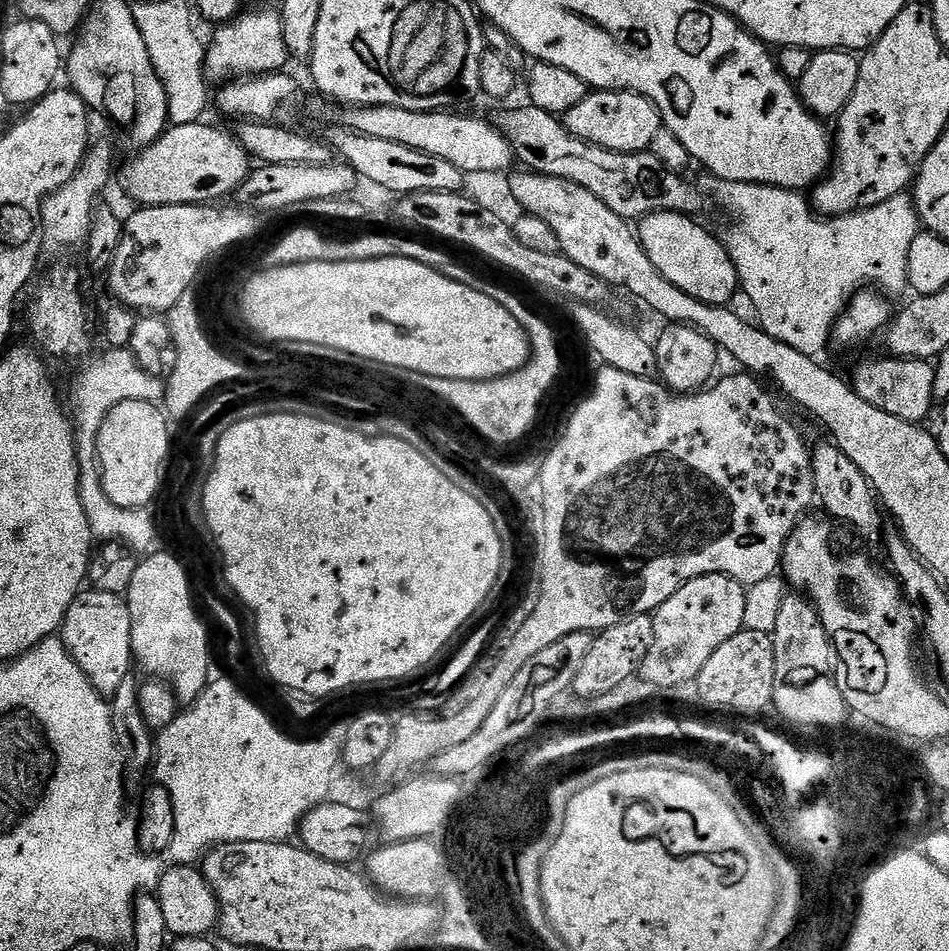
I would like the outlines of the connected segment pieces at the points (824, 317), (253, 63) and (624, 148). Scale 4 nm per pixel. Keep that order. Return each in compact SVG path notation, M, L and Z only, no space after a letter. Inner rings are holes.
M708 178L702 188L728 215L728 229L722 232L724 248L736 263L739 287L760 315L759 327L770 334L770 338L778 338L778 342L786 342L786 346L794 346L794 350L802 354L821 355L820 351L827 346L828 340L830 344L836 319L865 286L875 286L892 298L899 292L909 291L910 246L922 231L911 195L901 194L873 208L860 208L844 216L826 217L820 215L801 193L791 192L789 188L715 178Z
M268 8L264 16L240 14L229 23L221 23L204 54L204 74L216 86L224 86L233 78L251 78L280 74L290 64L288 48L282 32L280 13Z
M592 90L578 106L572 107L563 117L566 130L594 146L615 152L647 152L654 142L654 134L662 127L660 111L652 100L637 92L606 92Z

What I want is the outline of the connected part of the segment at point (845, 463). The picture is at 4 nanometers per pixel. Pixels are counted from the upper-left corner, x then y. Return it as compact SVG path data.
M831 442L820 444L817 448L815 445L811 453L818 504L829 512L827 515L833 521L841 520L842 523L849 524L850 527L856 528L858 535L865 536L868 540L874 539L876 535L877 539L885 527L883 526L885 517L866 474L862 474L862 470L858 470L858 466L854 466L854 462L850 462L850 458L846 458L846 454L842 454L842 450Z

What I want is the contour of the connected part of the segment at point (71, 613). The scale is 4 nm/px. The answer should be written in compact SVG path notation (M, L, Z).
M101 590L88 591L81 591L74 598L70 610L66 610L58 635L94 690L105 698L111 698L134 668L130 610L123 595Z

